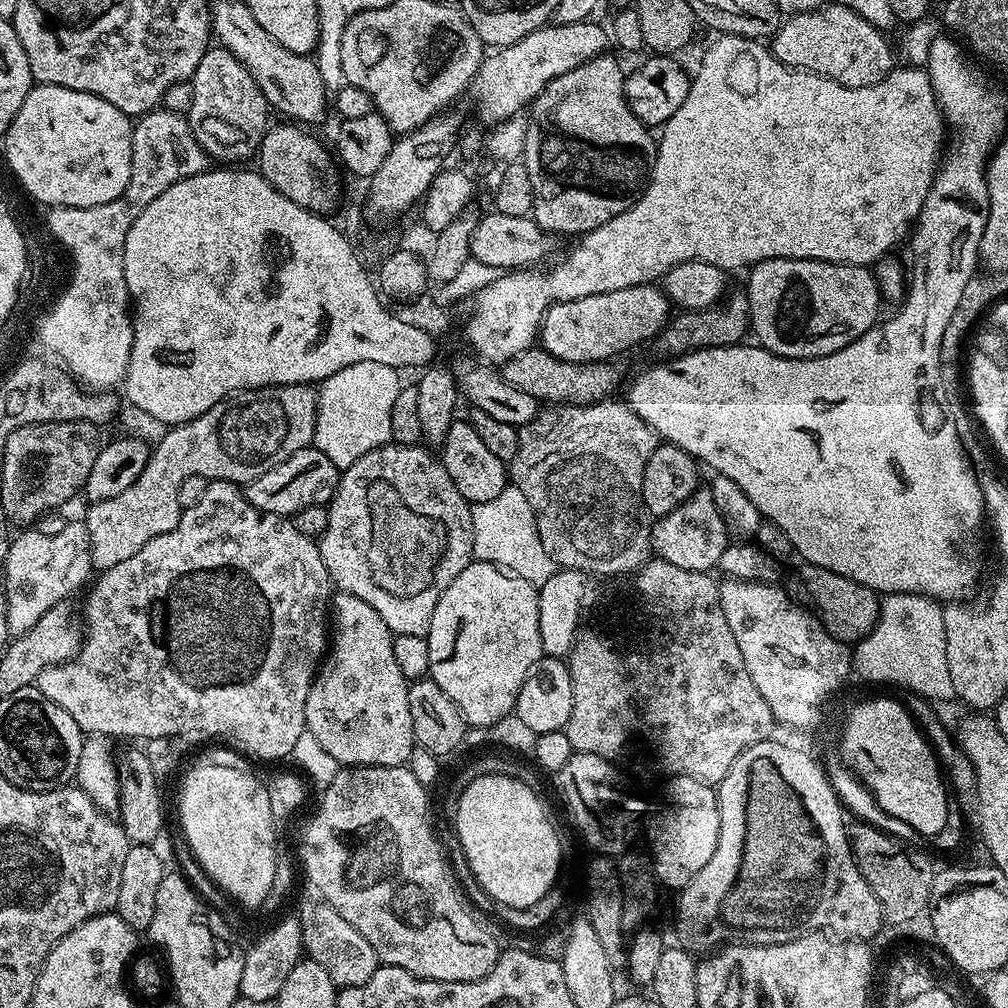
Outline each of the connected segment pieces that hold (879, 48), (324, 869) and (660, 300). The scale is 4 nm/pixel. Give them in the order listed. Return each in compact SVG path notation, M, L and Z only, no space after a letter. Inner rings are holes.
M839 2L825 3L823 8L816 8L813 12L797 12L789 15L781 23L775 36L771 37L772 53L788 68L799 68L806 72L813 72L819 76L830 78L842 86L861 88L874 86L882 78L886 78L894 67L894 44L888 41L883 31L870 26L854 10L842 6Z
M348 766L339 772L330 782L328 788L323 789L320 805L316 808L316 813L308 820L308 825L304 828L304 833L300 836L300 864L304 867L304 872L308 875L308 880L320 891L319 899L325 904L334 906L370 946L378 954L378 958L385 964L393 964L410 974L414 974L423 980L441 980L442 982L474 982L481 980L490 970L494 970L496 959L500 957L501 945L496 945L496 940L476 921L474 913L468 909L468 904L464 901L465 889L457 882L456 875L452 872L452 867L448 861L448 852L436 836L434 827L434 812L428 809L429 789L424 787L422 782L414 778L407 766Z
M655 283L630 286L626 290L610 290L610 294L590 294L590 298L558 300L548 305L544 317L540 319L538 344L554 354L554 358L562 358L562 362L593 364L595 360L611 361L619 352L624 352L643 340L651 341L659 336L670 320L668 308L670 309L668 295L663 287Z

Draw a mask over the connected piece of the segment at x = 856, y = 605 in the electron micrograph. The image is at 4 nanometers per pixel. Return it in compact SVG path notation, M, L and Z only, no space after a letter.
M810 563L799 565L790 576L786 590L801 607L806 607L836 640L859 643L873 629L880 617L880 598L872 588L864 587L845 575Z

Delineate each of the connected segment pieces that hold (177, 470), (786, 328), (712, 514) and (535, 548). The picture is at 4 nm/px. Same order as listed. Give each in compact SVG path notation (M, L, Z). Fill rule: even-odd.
M287 384L286 386L274 385L273 388L254 388L247 392L237 392L234 396L227 396L222 402L218 402L214 406L210 406L210 410L206 410L206 414L202 414L198 418L194 418L185 424L177 424L169 427L168 432L160 440L157 448L151 449L146 466L142 470L142 474L138 474L136 481L130 486L126 486L126 490L122 490L122 494L114 494L114 498L106 498L102 502L92 504L89 507L88 517L83 517L82 522L88 527L88 537L90 538L90 546L92 547L92 567L96 570L103 570L110 566L118 566L118 562L126 562L126 558L130 558L133 554L138 554L138 550L142 550L142 546L146 546L146 542L150 542L152 538L158 538L158 534L166 534L170 530L174 530L174 526L178 526L180 521L181 506L178 502L178 490L182 486L182 482L191 476L201 476L210 482L213 480L230 480L233 482L247 482L258 478L258 474L266 474L266 470L270 470L274 466L278 466L278 462L286 462L286 458L290 458L290 454L294 454L298 450L309 447L313 443L316 424L316 408L317 408L317 389L312 386L303 384Z
M770 258L752 265L746 276L751 335L760 339L759 347L787 360L834 354L876 327L881 315L880 287L862 264Z
M708 486L697 487L693 496L686 498L670 514L659 517L652 525L653 555L684 570L708 572L715 569L729 543L730 537L722 522L722 514L718 514L712 489Z
M514 486L506 487L498 498L490 498L490 502L485 504L471 505L471 510L472 555L475 559L490 562L537 586L558 571L550 554L546 554L546 546L542 546L534 510L530 510L530 502L526 502L526 494L522 494L522 490Z

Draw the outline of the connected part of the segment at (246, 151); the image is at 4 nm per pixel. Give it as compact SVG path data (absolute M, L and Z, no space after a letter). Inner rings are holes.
M219 46L209 47L191 78L192 101L187 110L188 125L202 150L224 166L240 166L257 155L264 133L270 127L270 109L258 82L230 54Z

